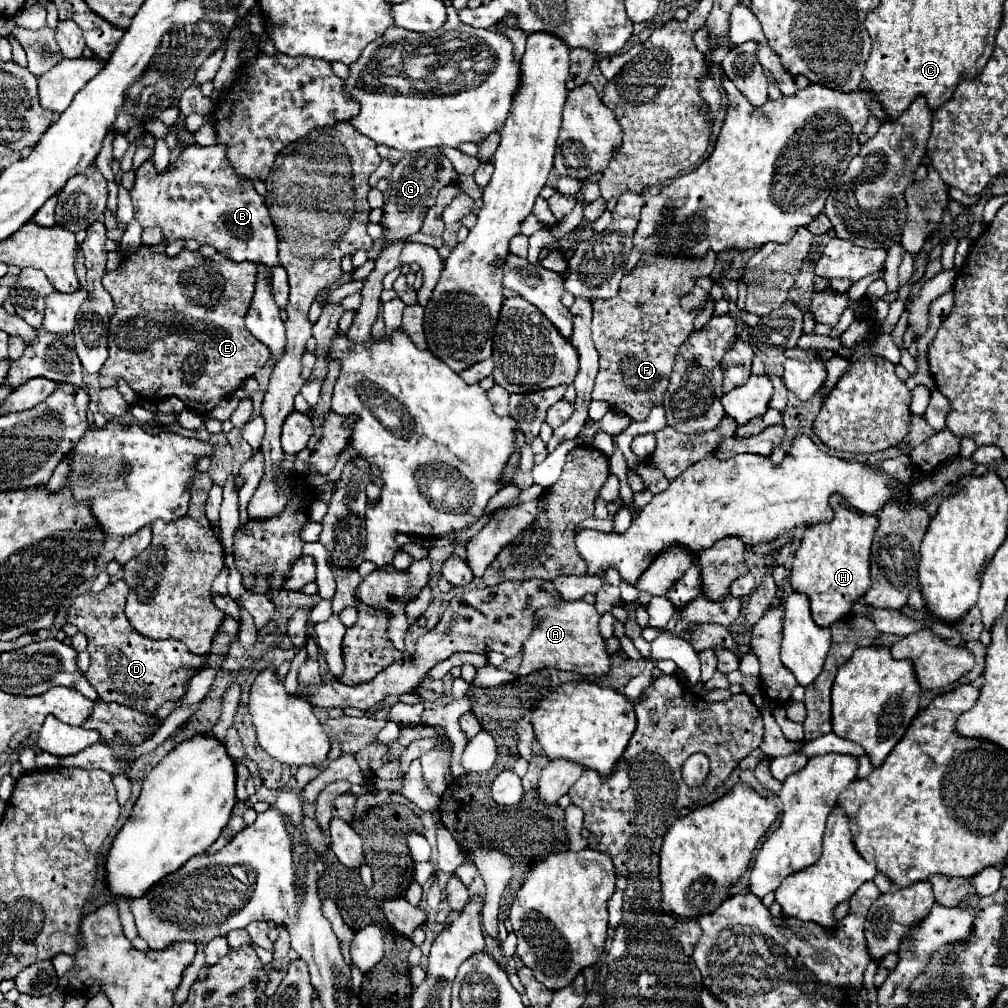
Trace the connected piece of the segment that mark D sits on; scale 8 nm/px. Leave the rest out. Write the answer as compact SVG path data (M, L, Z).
M119 578L99 594L79 594L69 608L67 622L75 624L89 640L87 648L91 654L91 666L85 672L85 678L95 686L99 698L103 702L119 702L145 714L153 714L163 702L177 700L185 694L187 680L191 678L193 670L203 664L203 658L191 654L185 648L185 644L177 640L157 642L143 638L139 632L131 628L127 618L117 616L117 620L109 622L99 620L101 626L83 626L83 604L125 604L127 592L129 590L125 580Z

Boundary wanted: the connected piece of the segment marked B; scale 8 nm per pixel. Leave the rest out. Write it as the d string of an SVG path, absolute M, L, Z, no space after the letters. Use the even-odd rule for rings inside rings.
M189 144L181 156L175 160L173 166L167 166L165 172L157 172L153 158L143 162L137 170L135 186L129 190L133 210L135 210L135 220L143 228L155 228L159 226L163 232L163 242L171 240L195 240L199 244L209 244L217 252L225 254L227 258L235 262L255 262L255 264L267 264L275 266L277 264L277 234L275 226L271 222L271 216L267 212L265 200L257 190L253 188L253 182L249 180L239 180L235 168L231 168L227 160L227 148L223 144L213 144L213 146L201 146L201 144Z

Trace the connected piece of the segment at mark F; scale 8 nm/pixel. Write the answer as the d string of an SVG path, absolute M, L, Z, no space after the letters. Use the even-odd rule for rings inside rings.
M649 250L635 268L623 276L621 290L615 298L597 298L593 302L591 330L601 364L593 400L605 400L633 420L647 420L651 408L663 404L675 354L693 330L695 318L705 310L695 308L685 312L679 306L679 298L693 288L695 278L711 276L713 268L715 252L711 250L707 250L703 258Z

